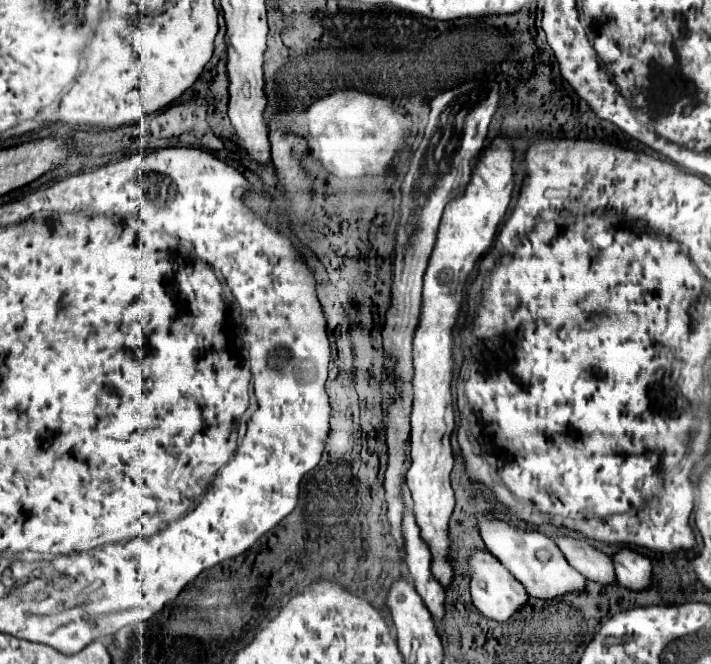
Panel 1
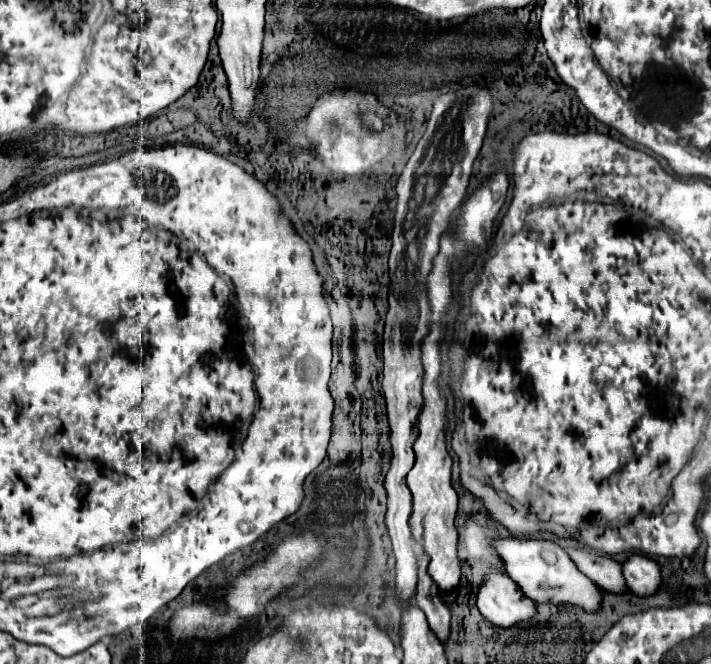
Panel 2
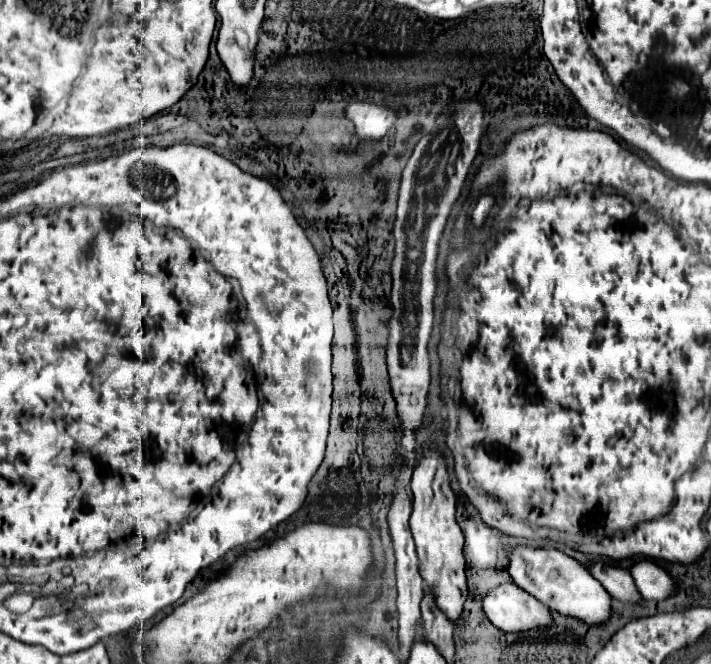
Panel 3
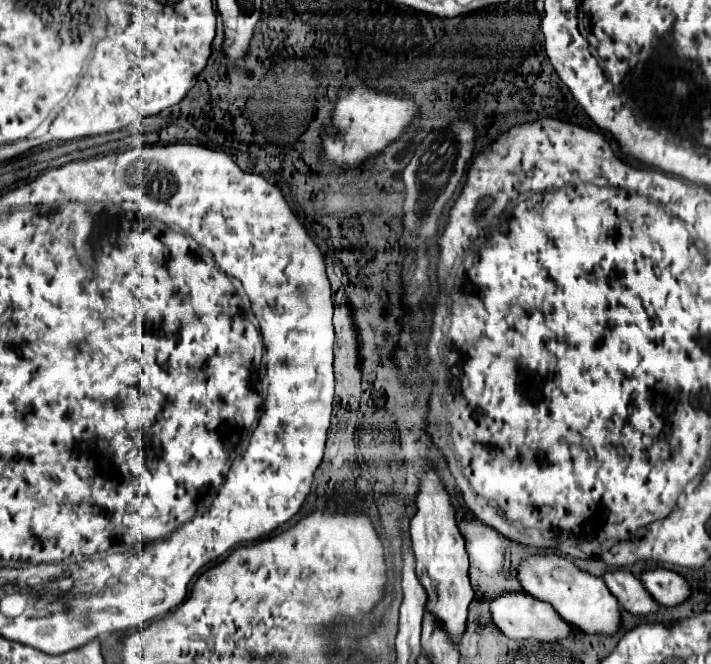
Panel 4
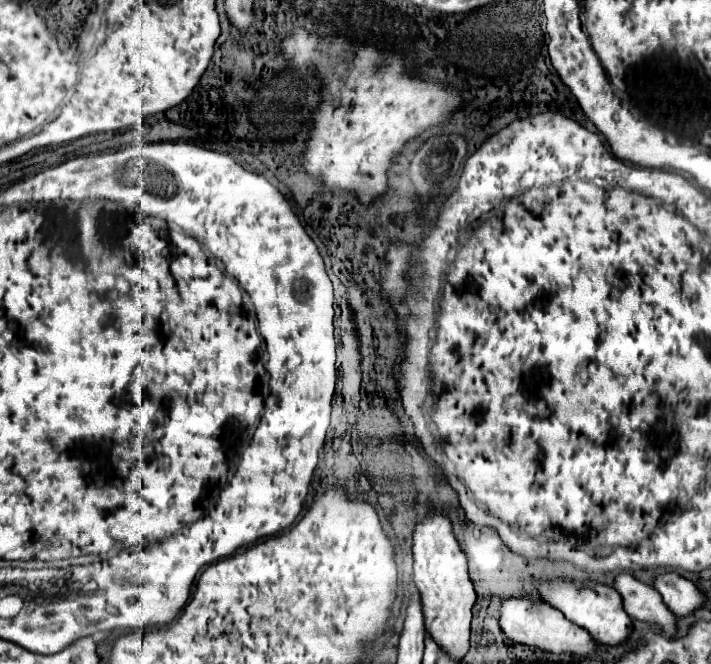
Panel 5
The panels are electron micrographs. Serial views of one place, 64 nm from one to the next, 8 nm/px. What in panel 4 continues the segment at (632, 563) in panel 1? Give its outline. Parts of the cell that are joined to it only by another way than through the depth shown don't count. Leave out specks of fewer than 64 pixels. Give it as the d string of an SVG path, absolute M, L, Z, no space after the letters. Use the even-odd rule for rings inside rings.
M648 568L642 572L642 584L662 606L680 606L690 598L690 586L684 576L666 568Z

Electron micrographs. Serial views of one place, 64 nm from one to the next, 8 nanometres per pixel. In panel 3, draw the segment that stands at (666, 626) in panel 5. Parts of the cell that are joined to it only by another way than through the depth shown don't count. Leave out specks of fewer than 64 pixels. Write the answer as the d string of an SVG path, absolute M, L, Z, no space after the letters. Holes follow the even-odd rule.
M594 564L588 568L596 580L604 584L608 594L620 602L630 602L630 604L640 604L640 592L636 592L636 584L632 580L632 574L620 566L610 566L610 564Z

